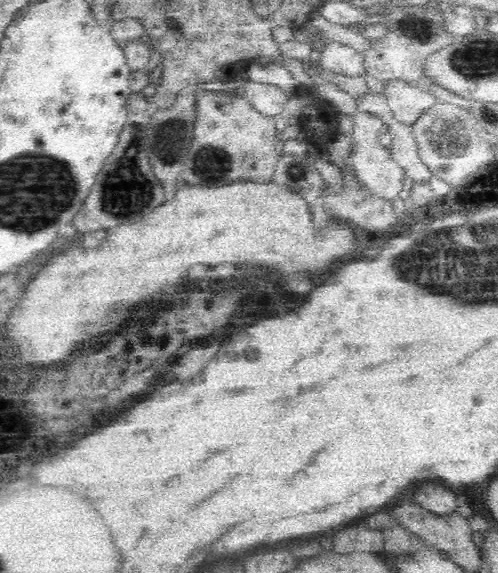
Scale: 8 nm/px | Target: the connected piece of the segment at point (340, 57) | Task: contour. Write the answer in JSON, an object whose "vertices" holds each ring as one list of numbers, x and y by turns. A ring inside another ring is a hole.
{"vertices":[[329,42,317,53,317,58,324,68,332,69,349,76,365,76,364,51,338,42]]}

